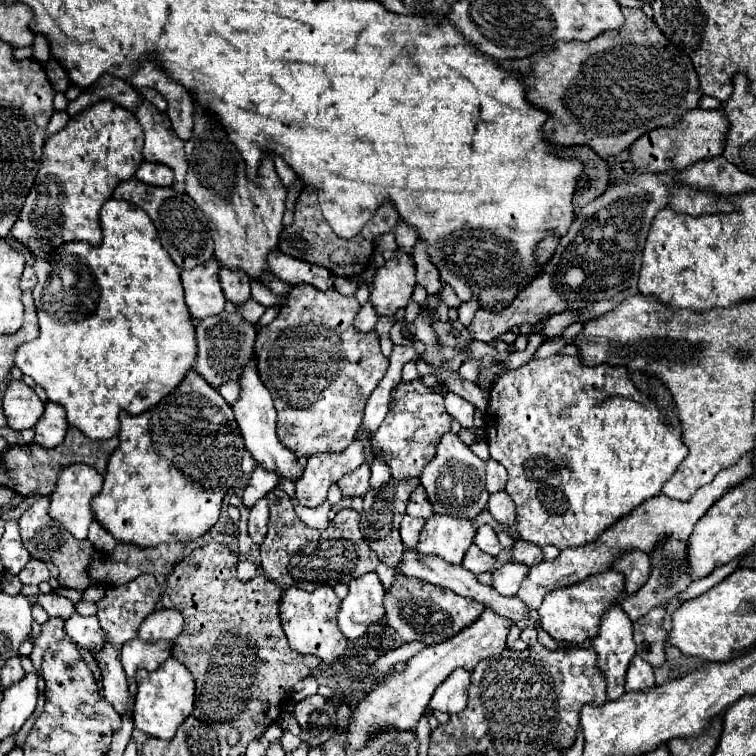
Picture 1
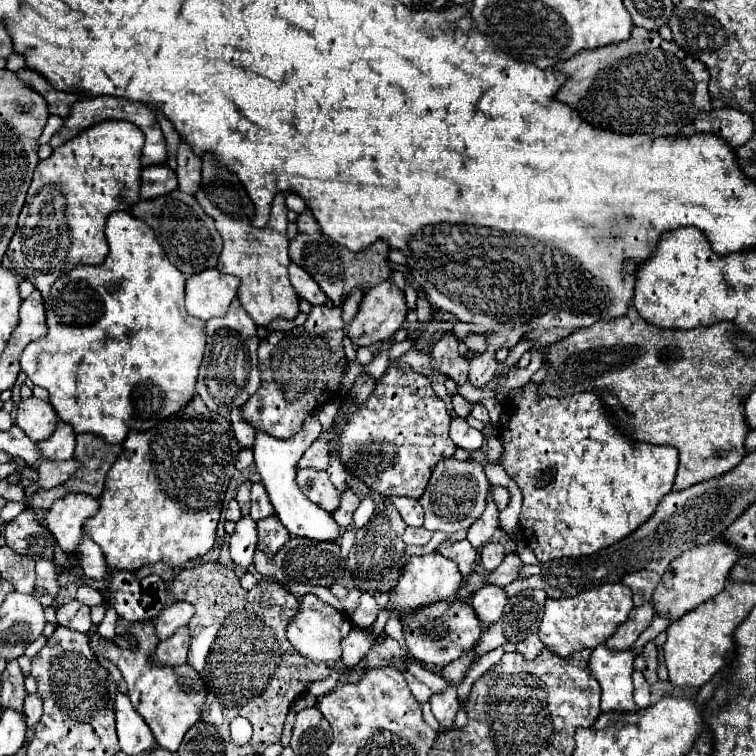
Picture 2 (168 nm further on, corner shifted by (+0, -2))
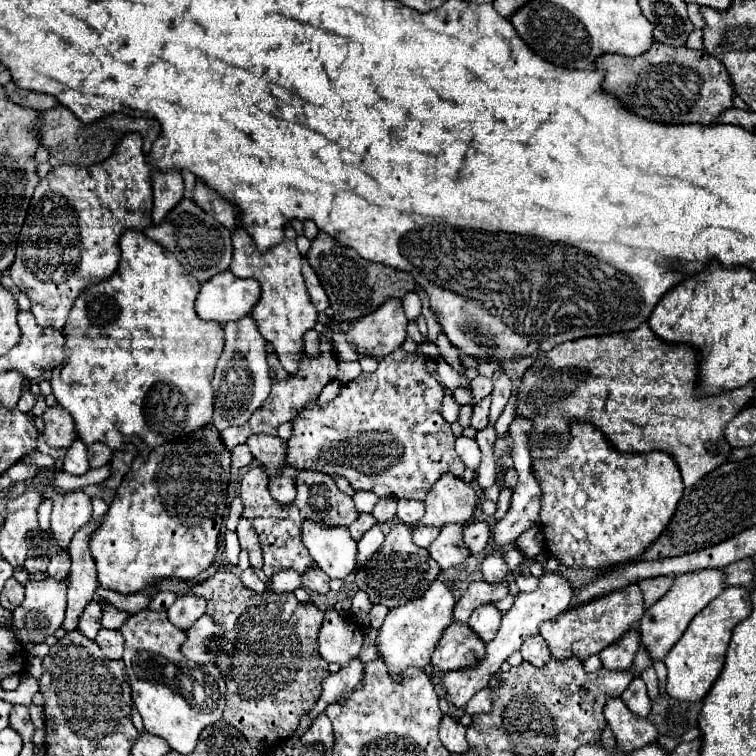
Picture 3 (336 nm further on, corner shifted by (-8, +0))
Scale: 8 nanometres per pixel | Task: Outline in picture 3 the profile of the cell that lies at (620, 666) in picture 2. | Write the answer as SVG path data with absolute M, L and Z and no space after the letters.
M621 698L609 700L603 714L607 724L611 726L611 732L621 752L631 752L635 748L649 746L657 740L655 726L645 718L631 714L631 710L621 702Z

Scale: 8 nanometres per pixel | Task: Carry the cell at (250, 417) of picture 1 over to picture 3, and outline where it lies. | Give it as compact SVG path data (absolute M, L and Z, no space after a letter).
M307 520L303 524L303 544L329 578L345 580L355 570L357 544L347 528L327 528Z

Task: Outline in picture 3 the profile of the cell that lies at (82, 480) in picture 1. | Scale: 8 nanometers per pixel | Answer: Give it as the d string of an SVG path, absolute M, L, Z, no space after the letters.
M83 492L53 494L51 530L61 548L67 548L73 534L91 520L91 498Z

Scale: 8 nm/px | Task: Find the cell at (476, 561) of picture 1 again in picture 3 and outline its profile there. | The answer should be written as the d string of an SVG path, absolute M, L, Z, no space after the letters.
M445 524L427 552L443 570L453 568L469 558L469 550L463 546L463 524Z

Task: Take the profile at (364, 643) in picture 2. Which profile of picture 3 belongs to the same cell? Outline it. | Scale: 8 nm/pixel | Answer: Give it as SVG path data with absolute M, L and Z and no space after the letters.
M359 658L351 660L347 668L341 668L337 674L331 674L327 680L323 680L323 688L321 688L321 698L315 704L315 708L309 712L311 722L325 712L327 704L339 702L343 700L349 692L353 692L353 688L363 680L363 662Z

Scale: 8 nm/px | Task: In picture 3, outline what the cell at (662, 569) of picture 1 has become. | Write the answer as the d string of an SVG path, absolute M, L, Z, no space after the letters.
M631 630L627 632L621 640L617 640L615 644L607 646L599 658L605 670L629 670L633 664L633 658L639 650L639 632Z

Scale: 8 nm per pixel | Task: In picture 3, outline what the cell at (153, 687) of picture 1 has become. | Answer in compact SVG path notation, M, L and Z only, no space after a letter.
M141 610L133 614L123 624L121 634L125 638L123 662L127 666L127 676L131 682L133 706L141 714L145 730L153 736L163 738L179 754L191 754L197 746L197 740L203 728L219 722L225 710L225 680L219 668L215 664L197 666L181 654L181 646L183 646L183 640L187 638L187 632L181 628L175 628L169 622L165 610Z

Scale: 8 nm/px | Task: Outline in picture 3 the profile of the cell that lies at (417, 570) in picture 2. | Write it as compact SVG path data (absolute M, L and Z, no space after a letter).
M435 580L423 598L413 600L405 606L393 608L387 614L387 618L379 630L375 646L377 646L379 658L385 660L385 664L387 664L391 680L395 680L395 682L401 680L403 672L407 668L425 670L431 664L431 654L433 654L435 646L439 644L439 636L453 620L453 606L455 606L455 598L453 598L451 590L443 582Z

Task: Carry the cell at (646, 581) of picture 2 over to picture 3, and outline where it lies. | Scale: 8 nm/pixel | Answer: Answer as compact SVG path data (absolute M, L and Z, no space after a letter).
M659 576L659 578L649 578L649 580L641 580L639 588L643 590L643 598L645 598L645 608L651 608L673 584L675 578L671 576Z

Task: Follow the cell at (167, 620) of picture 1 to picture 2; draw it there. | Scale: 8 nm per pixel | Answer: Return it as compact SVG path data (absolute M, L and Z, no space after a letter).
M173 602L155 618L157 638L167 640L171 634L175 634L177 628L187 626L191 616L193 616L193 606L189 602Z

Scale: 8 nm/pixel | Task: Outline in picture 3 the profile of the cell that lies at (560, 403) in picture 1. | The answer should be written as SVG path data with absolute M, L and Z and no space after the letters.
M573 424L571 442L555 460L535 460L535 478L543 490L541 530L545 546L551 556L569 568L595 568L625 564L639 560L643 552L663 534L677 502L683 494L683 480L677 464L665 452L651 452L639 456L623 456L611 448L605 436L591 424Z

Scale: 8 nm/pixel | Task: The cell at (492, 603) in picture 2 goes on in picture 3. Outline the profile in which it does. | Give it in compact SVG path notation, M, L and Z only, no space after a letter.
M483 604L473 610L469 618L469 628L487 644L495 638L495 632L501 624L501 612L493 604Z

